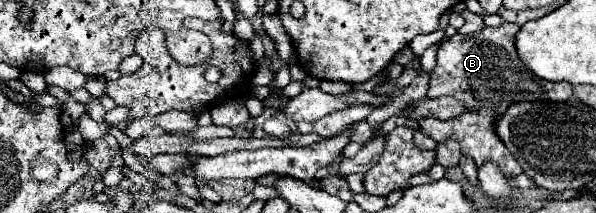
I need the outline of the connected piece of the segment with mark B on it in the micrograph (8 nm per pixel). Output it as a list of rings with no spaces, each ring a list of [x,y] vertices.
[[[505,22],[499,28],[485,28],[475,34],[455,34],[447,42],[441,42],[437,50],[437,66],[431,72],[431,86],[427,94],[429,98],[451,96],[463,102],[469,110],[459,118],[451,118],[445,122],[435,118],[419,120],[421,132],[425,136],[431,136],[435,142],[443,142],[453,136],[461,144],[461,152],[465,156],[471,156],[477,166],[481,166],[485,160],[493,160],[507,176],[519,174],[521,166],[509,154],[505,144],[497,138],[493,130],[495,116],[503,114],[509,104],[519,100],[567,100],[571,96],[569,82],[541,80],[529,68],[525,68],[515,48],[517,32],[517,24]]]

